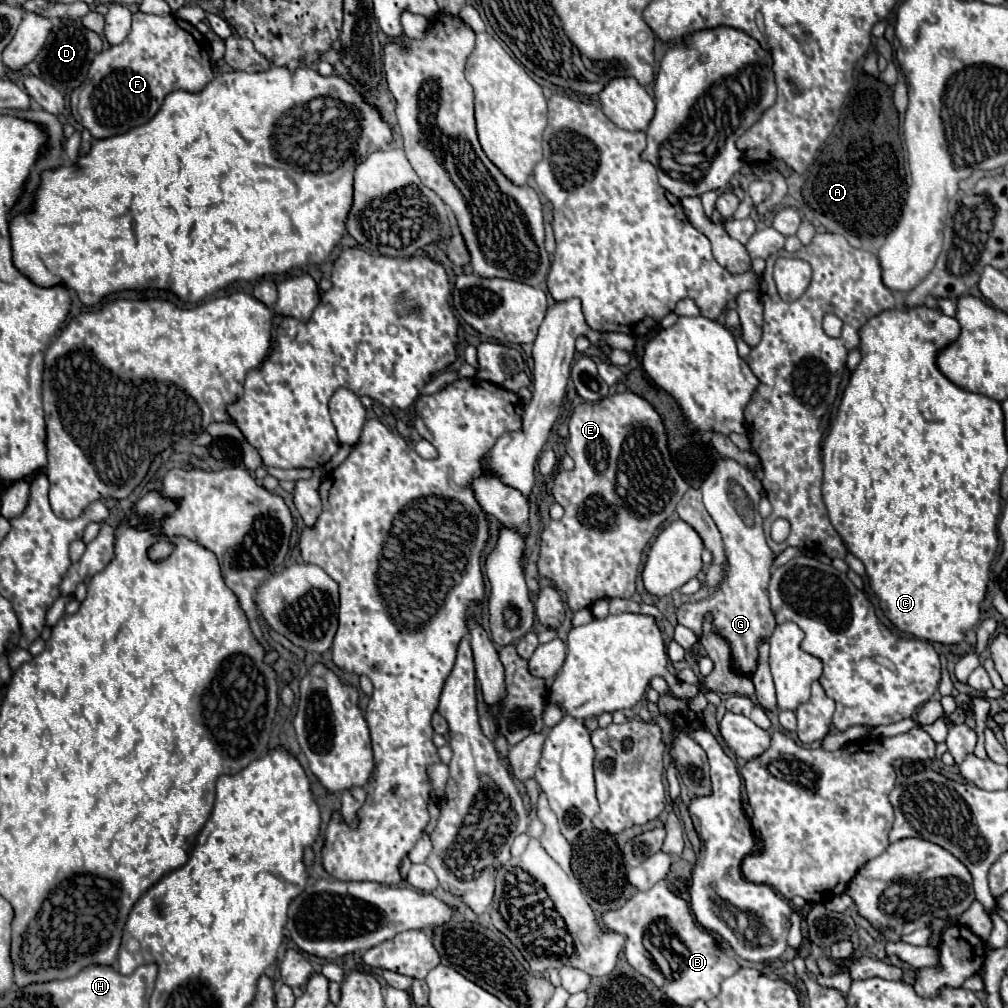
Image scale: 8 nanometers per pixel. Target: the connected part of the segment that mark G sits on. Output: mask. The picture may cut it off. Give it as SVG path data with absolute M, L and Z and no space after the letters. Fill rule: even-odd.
M716 458L712 470L700 486L704 506L716 522L726 554L728 570L720 588L696 604L682 604L678 608L678 622L690 628L696 636L702 636L702 618L706 612L714 616L714 630L730 644L736 674L752 674L758 664L758 640L770 636L776 628L770 602L768 602L768 580L774 554L766 544L762 530L762 516L758 514L758 500L762 482L756 474L732 458ZM740 484L740 486L734 486Z

